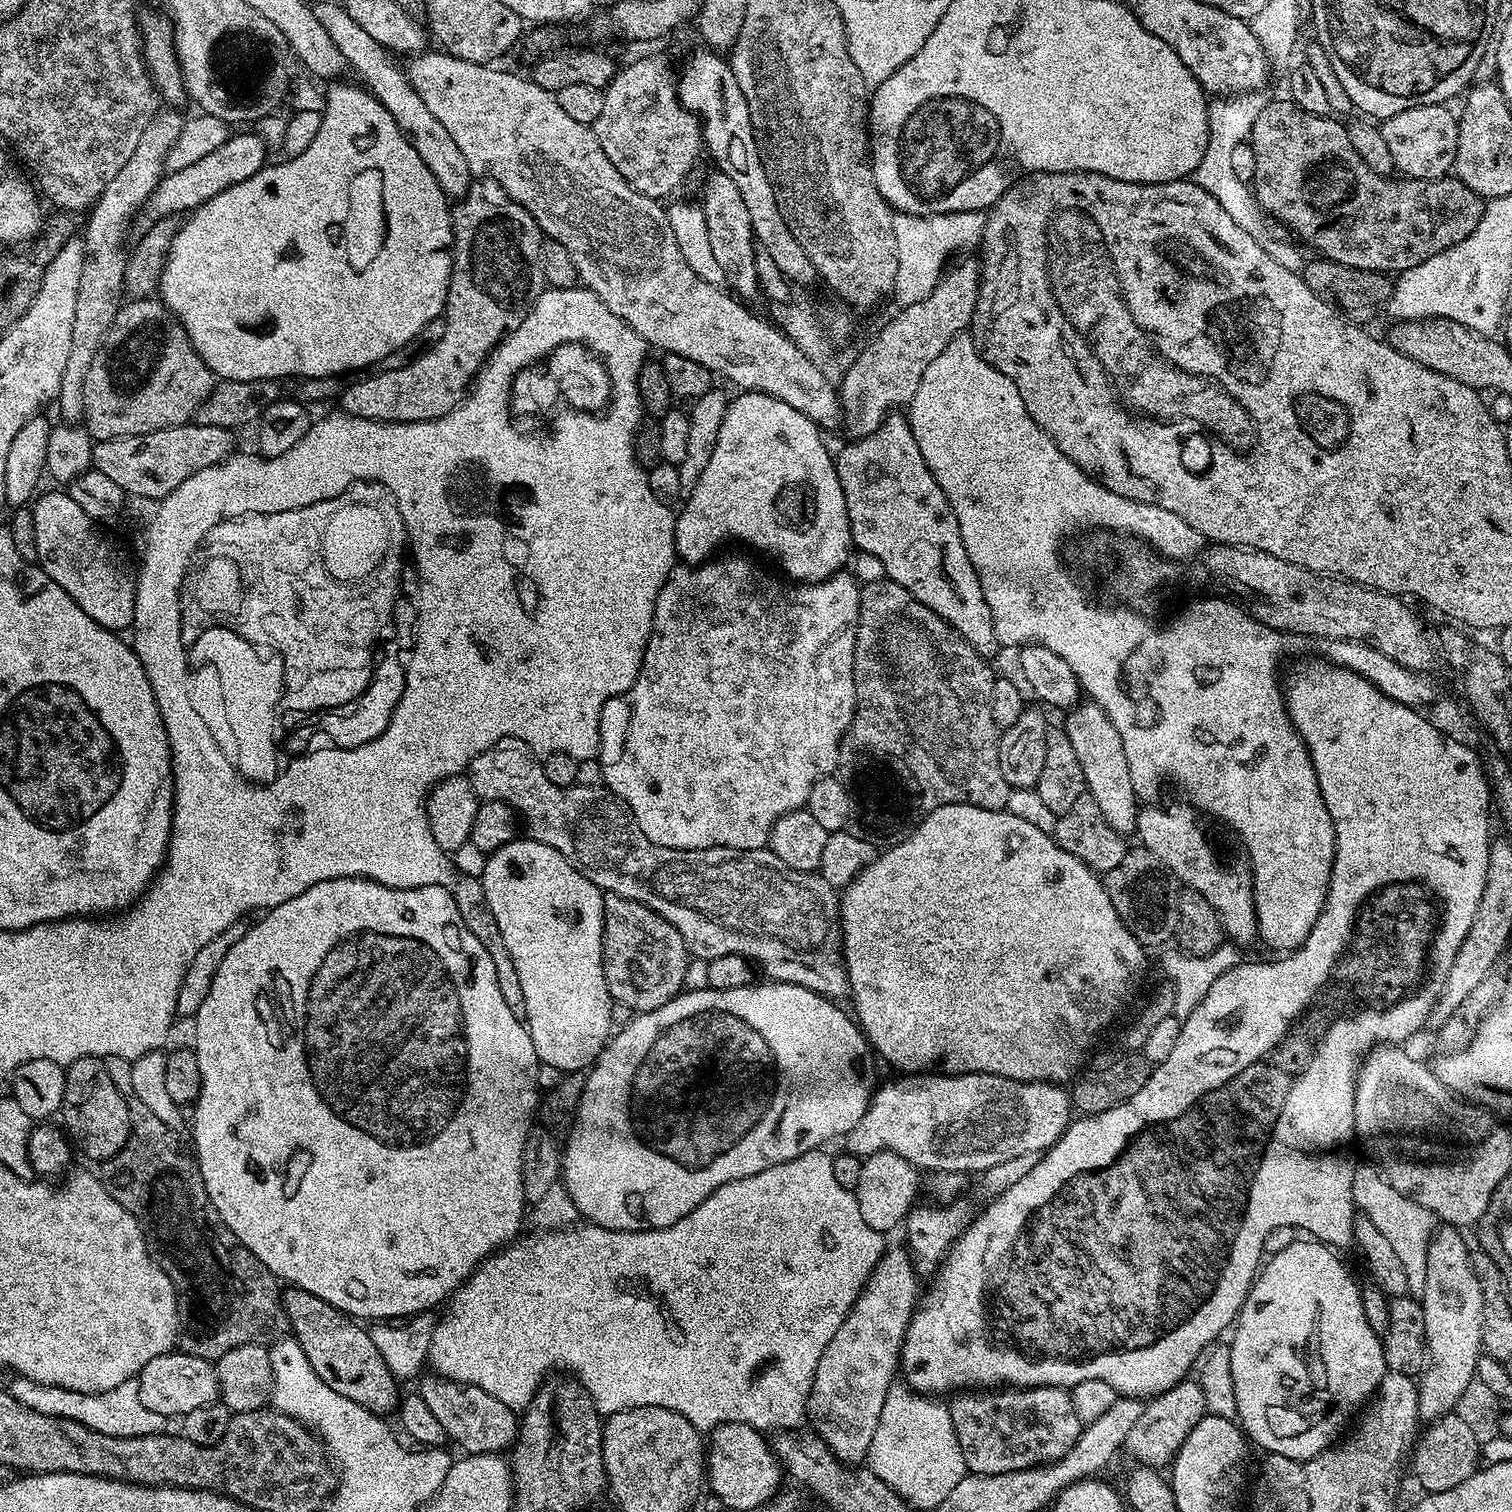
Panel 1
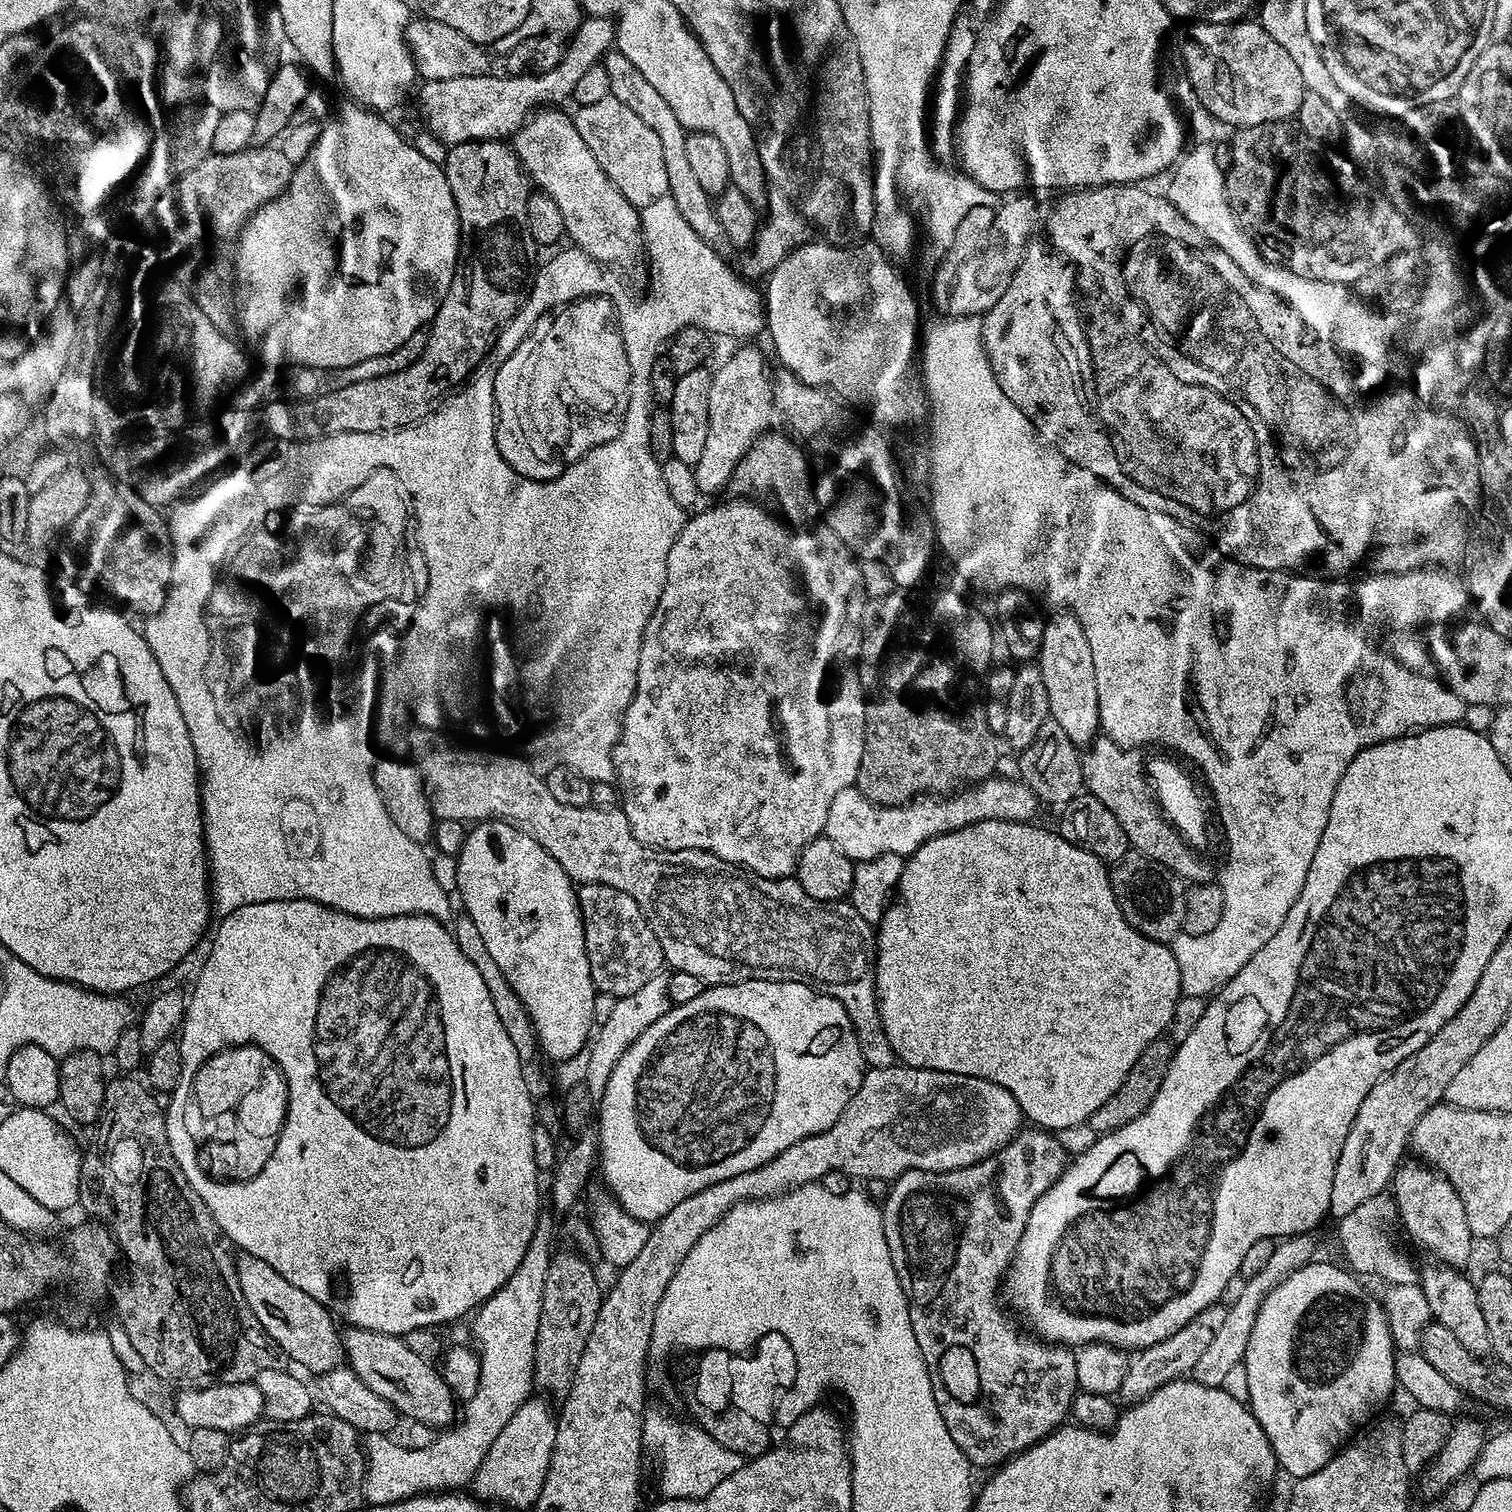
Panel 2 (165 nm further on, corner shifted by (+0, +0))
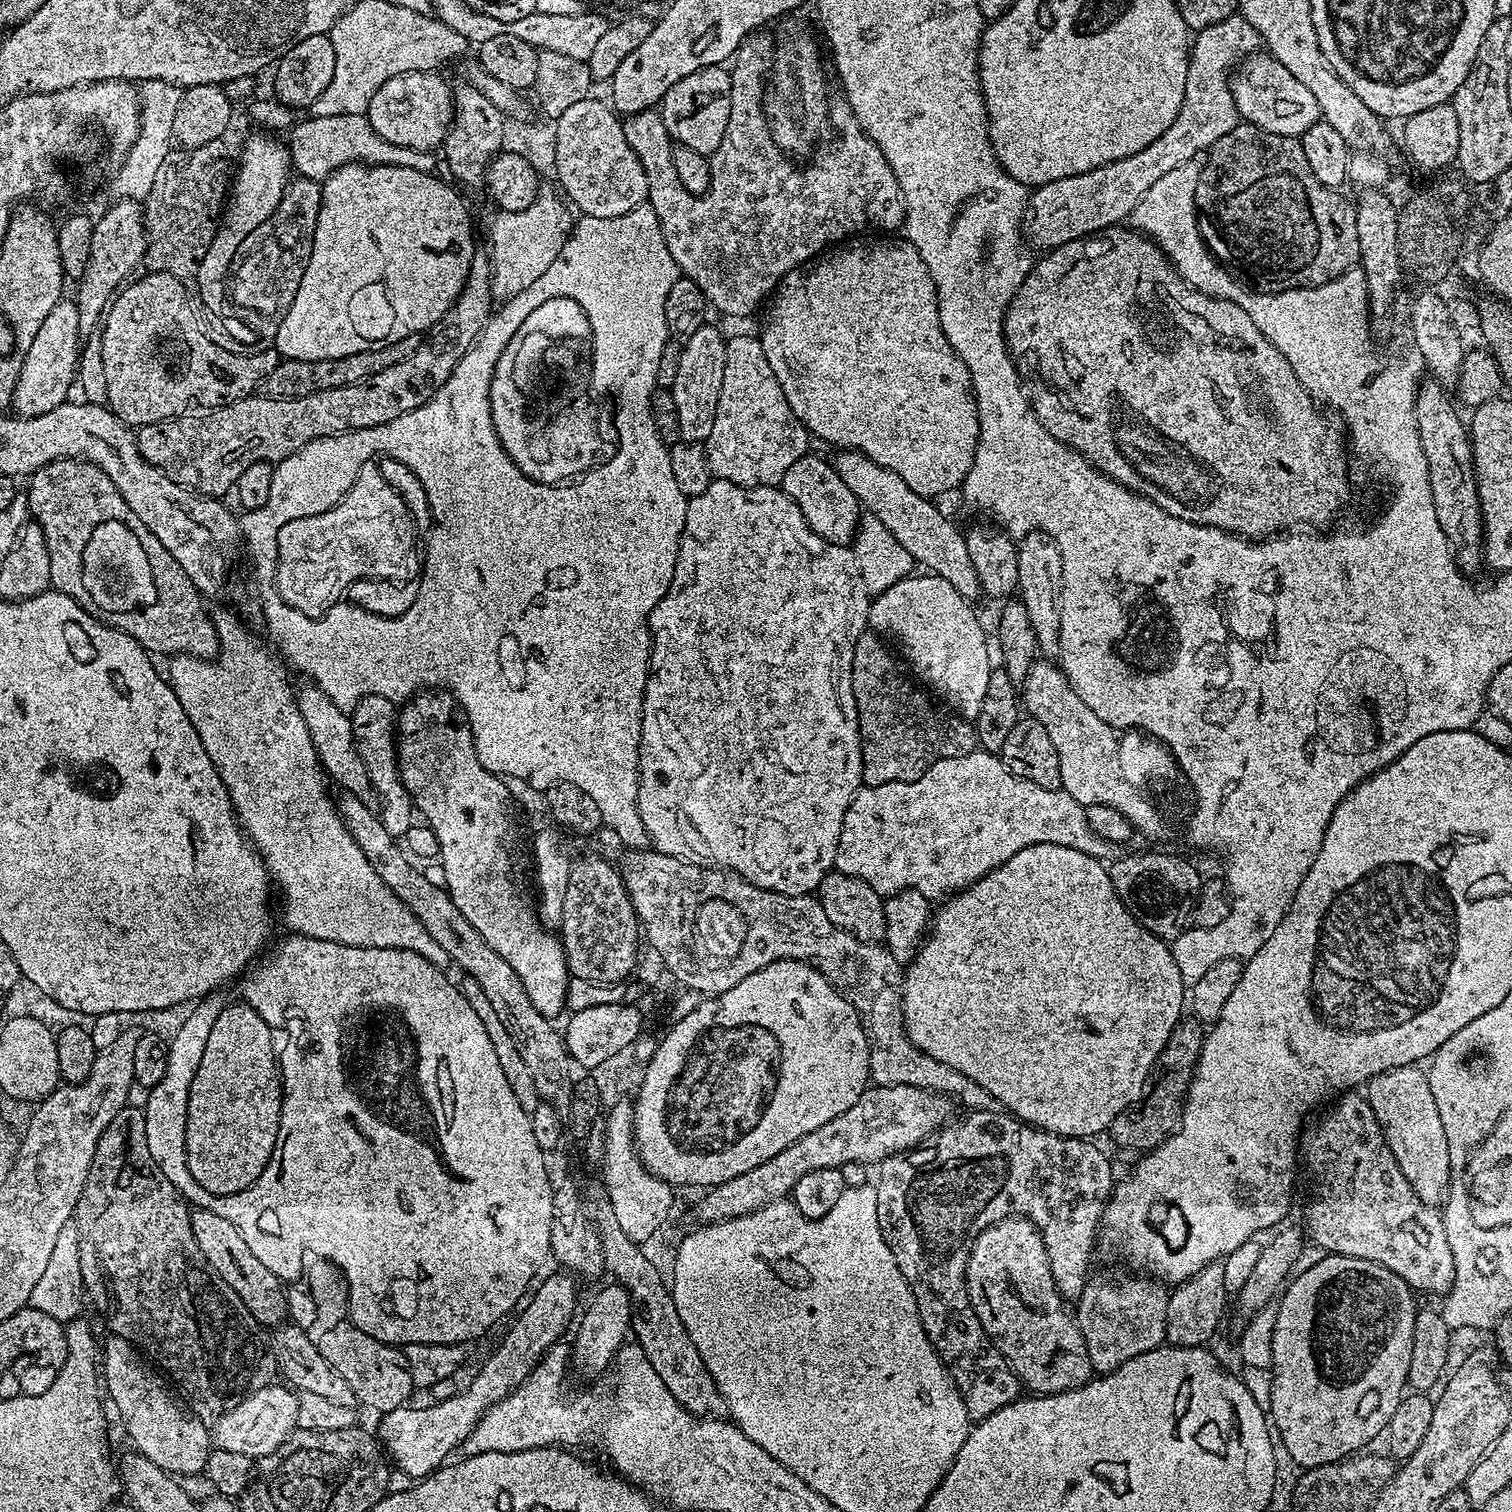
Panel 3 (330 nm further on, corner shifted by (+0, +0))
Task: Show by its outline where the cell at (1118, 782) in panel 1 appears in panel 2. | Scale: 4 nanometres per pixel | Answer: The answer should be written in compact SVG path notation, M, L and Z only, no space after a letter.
M1056 610L1052 617L1044 620L1038 663L1042 683L1046 686L1049 717L1062 726L1070 742L1077 746L1091 745L1101 731L1098 682L1094 682L1094 654L1090 654L1090 642L1086 642L1084 628L1074 613Z

